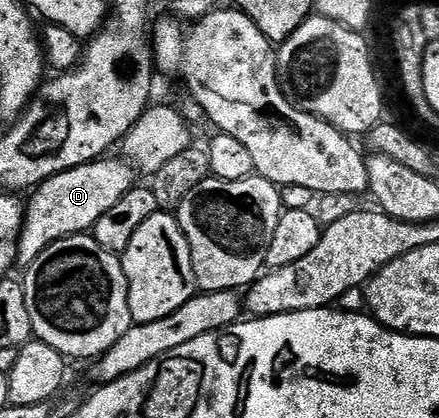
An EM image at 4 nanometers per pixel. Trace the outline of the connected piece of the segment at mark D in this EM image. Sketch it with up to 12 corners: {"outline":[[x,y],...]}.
{"outline":[[123,159],[53,175],[30,194],[20,266],[94,230],[133,188]]}

